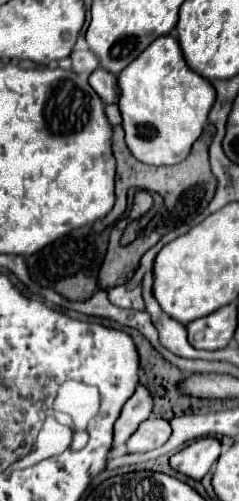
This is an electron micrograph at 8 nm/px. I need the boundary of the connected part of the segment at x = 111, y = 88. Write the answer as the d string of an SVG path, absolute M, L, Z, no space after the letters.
M97 68L91 76L89 76L89 84L93 86L93 90L101 96L101 100L105 104L117 104L119 100L119 88L117 88L117 76Z

